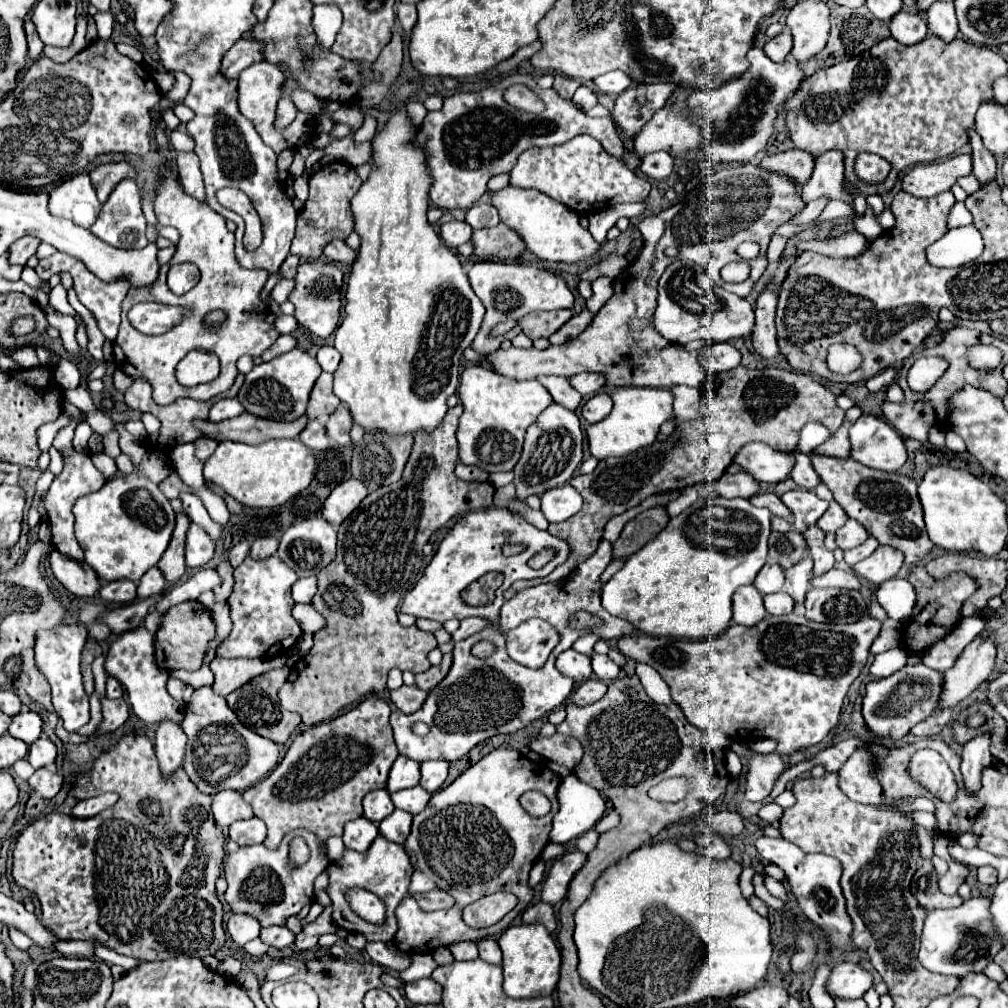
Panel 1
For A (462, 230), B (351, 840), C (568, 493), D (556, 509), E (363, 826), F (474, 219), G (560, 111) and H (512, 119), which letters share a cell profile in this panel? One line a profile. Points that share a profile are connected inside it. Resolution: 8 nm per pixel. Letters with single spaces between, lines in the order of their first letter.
A
B E
C D
F
G H

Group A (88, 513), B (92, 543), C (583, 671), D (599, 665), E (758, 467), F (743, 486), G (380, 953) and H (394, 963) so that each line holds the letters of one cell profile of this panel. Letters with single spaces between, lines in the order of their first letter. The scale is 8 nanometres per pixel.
A B
C
D
E
F
G H

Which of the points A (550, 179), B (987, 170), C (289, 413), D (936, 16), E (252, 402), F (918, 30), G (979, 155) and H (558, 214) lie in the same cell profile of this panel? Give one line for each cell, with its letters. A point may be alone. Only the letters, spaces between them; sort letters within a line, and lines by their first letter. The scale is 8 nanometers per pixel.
A
B G
C E
D
F
H

